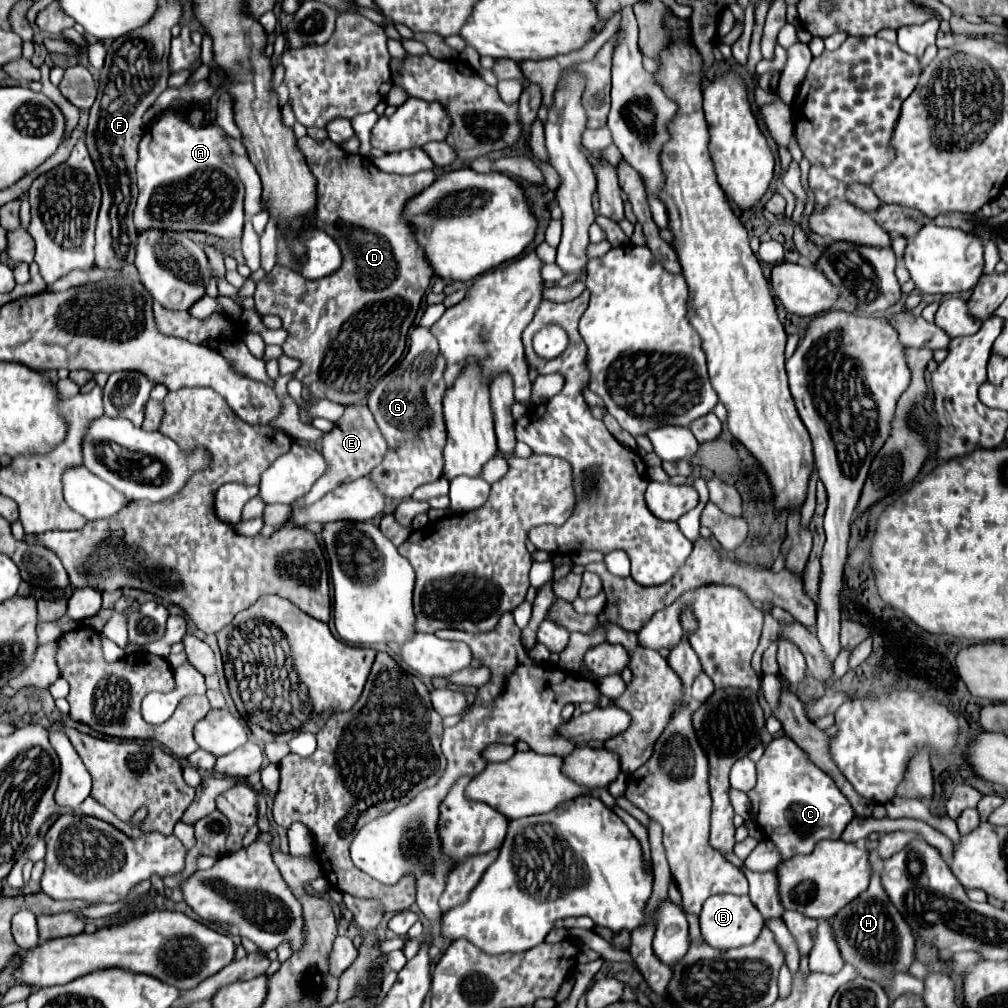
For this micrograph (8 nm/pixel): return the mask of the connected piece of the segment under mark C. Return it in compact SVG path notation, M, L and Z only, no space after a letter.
M789 736L773 738L767 744L763 758L757 762L757 784L749 792L749 800L751 818L775 842L783 860L795 854L811 854L819 840L839 840L855 816L831 776L811 764L809 756Z

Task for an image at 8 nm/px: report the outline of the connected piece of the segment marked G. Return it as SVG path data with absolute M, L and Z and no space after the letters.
M415 328L409 338L407 356L375 384L367 398L367 406L387 442L387 456L369 476L379 484L379 490L387 498L407 500L415 488L443 476L445 430L441 400L447 390L443 384L443 372L445 360L435 336L431 336L429 328Z

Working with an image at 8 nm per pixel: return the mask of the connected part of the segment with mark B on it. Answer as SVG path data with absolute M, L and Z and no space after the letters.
M717 894L711 896L701 910L701 932L705 942L717 950L731 950L741 948L757 940L759 932L765 926L763 916L759 916L757 908L751 904L749 896L735 896L735 894Z

